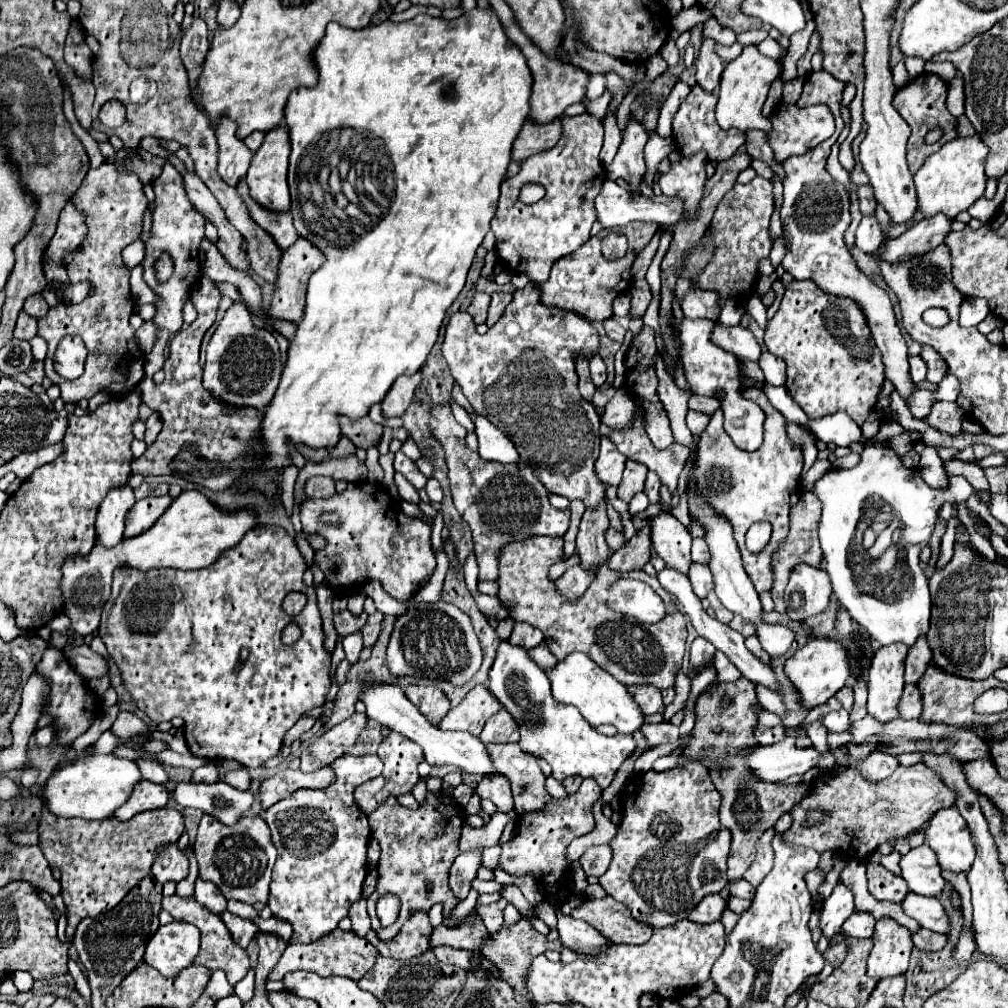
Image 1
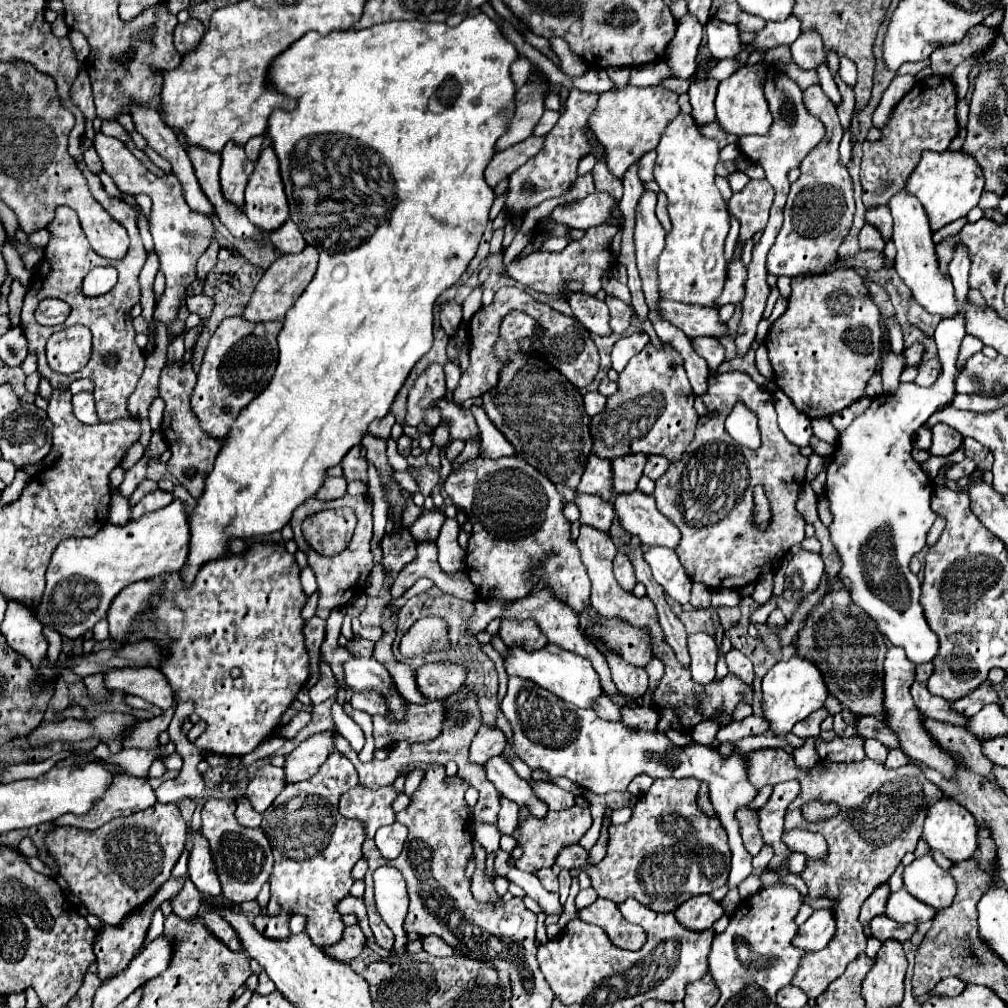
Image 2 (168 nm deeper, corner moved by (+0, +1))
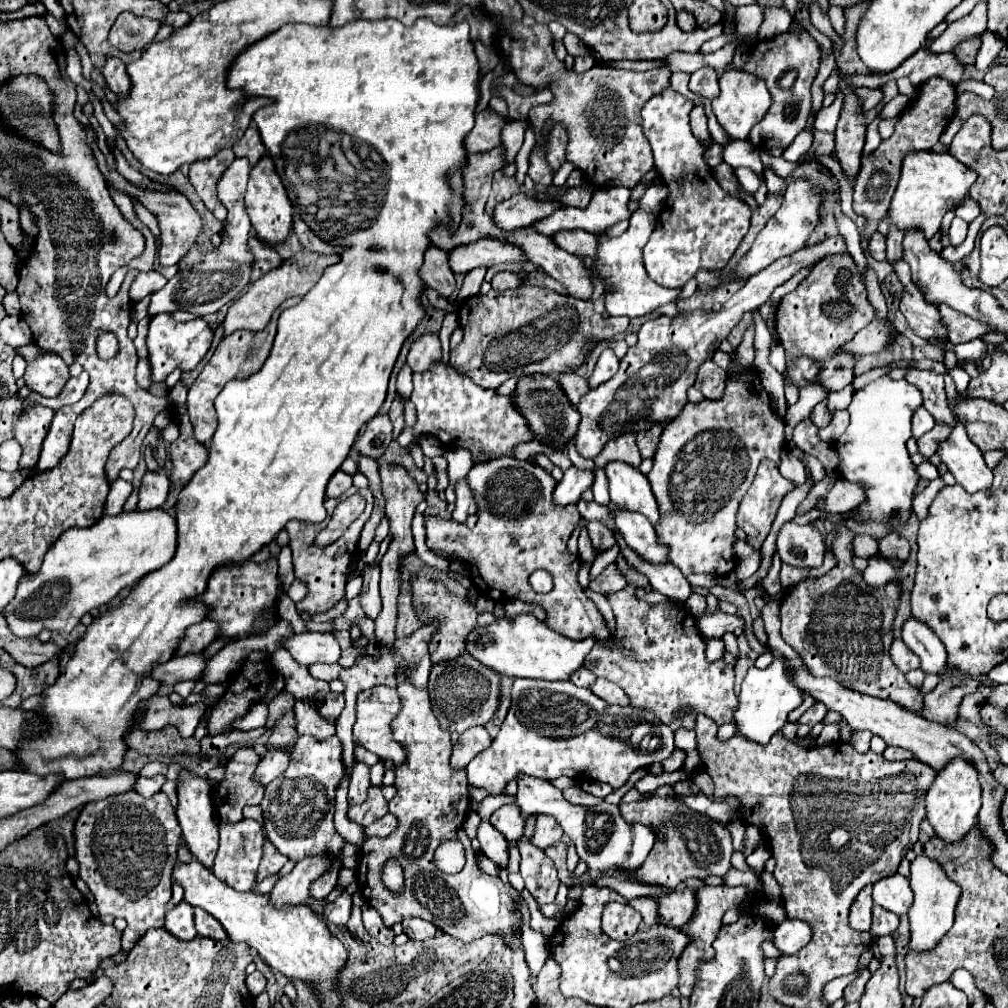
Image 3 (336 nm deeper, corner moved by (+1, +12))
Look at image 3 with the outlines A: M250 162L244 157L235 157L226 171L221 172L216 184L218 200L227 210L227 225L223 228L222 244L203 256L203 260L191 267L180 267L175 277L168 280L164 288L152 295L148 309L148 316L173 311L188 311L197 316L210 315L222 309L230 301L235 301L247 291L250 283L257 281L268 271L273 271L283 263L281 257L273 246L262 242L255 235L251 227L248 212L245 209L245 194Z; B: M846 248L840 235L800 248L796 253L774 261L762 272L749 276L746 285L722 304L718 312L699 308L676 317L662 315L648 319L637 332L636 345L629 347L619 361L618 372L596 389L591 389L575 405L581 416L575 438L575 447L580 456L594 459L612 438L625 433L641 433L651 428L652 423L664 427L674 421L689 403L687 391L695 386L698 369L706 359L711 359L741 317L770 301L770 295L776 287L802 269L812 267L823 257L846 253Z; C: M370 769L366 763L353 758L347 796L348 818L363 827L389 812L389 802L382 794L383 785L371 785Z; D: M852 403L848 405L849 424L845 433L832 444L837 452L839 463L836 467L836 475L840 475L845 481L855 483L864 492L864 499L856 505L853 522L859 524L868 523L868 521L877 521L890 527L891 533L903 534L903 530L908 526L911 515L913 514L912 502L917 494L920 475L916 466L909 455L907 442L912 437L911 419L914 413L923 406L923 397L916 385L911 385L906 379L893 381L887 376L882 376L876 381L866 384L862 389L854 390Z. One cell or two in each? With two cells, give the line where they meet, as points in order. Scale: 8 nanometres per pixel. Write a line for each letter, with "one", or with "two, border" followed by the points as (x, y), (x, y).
A: two, border (252, 231), (246, 240), (248, 252), (252, 258), (249, 276), (251, 281)
B: one
C: two, border (370, 783), (365, 799), (362, 802), (349, 806)
D: one

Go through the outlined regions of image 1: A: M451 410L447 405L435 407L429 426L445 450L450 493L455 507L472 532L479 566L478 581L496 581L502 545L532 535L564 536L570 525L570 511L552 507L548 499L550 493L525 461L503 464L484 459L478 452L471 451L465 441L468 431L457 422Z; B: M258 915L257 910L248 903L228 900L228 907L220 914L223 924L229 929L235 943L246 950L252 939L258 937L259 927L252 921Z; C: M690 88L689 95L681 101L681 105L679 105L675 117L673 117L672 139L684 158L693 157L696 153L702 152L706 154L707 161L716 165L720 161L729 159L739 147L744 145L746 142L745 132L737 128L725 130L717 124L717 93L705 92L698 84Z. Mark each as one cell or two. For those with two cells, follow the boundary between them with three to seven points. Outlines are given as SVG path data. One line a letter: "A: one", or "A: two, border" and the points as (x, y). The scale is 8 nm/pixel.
A: one
B: two, border (226, 910), (239, 916), (251, 920)
C: one

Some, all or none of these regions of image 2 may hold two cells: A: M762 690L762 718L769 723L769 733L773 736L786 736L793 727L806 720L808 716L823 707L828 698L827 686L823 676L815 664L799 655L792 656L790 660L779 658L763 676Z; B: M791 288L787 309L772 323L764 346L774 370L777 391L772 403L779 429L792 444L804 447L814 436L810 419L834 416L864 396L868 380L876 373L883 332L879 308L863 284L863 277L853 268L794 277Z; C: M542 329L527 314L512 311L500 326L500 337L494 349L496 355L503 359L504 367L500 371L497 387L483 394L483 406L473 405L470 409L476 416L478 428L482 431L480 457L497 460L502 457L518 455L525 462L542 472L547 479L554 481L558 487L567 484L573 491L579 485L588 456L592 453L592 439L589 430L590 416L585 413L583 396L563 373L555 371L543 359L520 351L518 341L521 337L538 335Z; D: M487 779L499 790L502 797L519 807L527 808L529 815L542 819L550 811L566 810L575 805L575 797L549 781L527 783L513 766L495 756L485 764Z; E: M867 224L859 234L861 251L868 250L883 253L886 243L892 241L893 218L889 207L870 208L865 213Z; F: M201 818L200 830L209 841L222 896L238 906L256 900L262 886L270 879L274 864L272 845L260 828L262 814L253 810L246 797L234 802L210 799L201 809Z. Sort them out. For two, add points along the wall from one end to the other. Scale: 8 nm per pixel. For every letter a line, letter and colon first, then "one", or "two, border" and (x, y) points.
A: one
B: two, border (777, 388), (793, 404), (810, 418)
C: two, border (481, 407), (484, 409), (488, 419), (514, 447), (517, 454)
D: two, border (530, 783), (533, 791), (546, 803), (549, 811)
E: two, border (867, 223), (870, 223), (886, 242)
F: two, border (236, 801), (234, 811), (236, 821), (240, 825), (259, 827)

